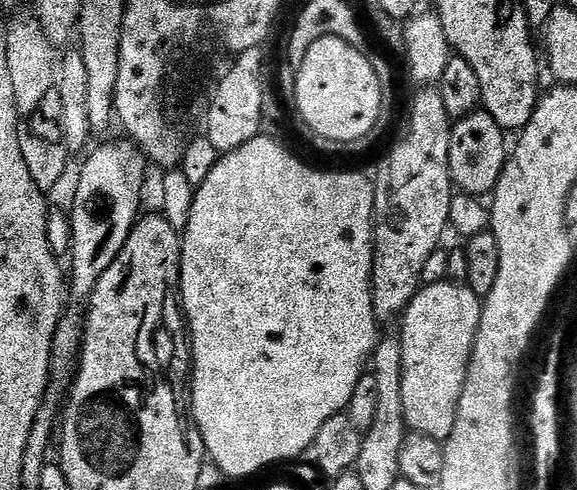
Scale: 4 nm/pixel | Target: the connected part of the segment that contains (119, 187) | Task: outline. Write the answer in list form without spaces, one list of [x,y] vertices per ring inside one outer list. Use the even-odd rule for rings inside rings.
[[[122,138],[114,144],[101,144],[85,160],[81,173],[77,176],[77,189],[73,192],[73,208],[69,221],[73,227],[73,247],[71,249],[71,261],[73,260],[73,273],[67,276],[67,284],[71,289],[71,296],[81,302],[88,301],[95,290],[96,283],[102,277],[116,256],[123,250],[128,236],[133,230],[134,224],[139,219],[137,210],[141,206],[141,187],[145,184],[145,168],[147,161],[145,153],[136,144]]]

